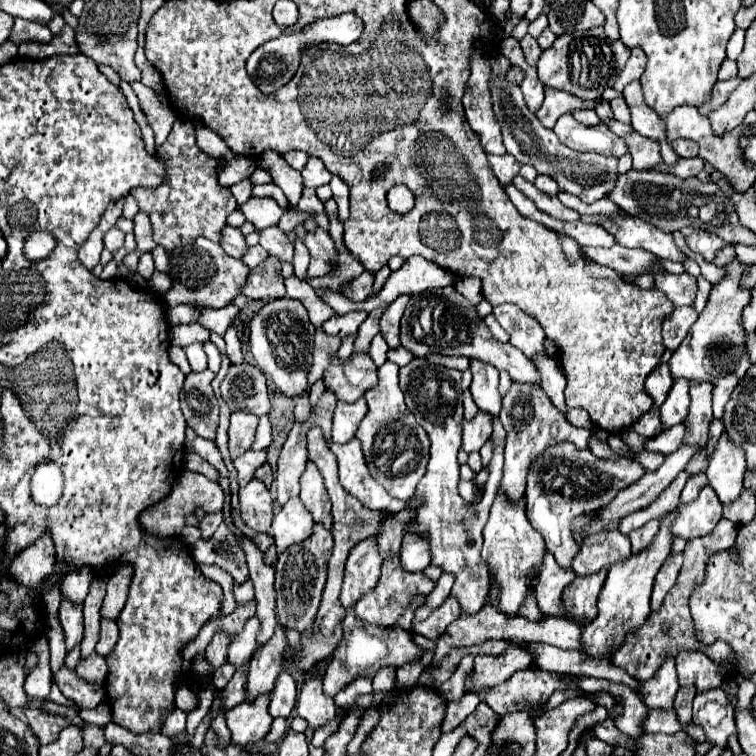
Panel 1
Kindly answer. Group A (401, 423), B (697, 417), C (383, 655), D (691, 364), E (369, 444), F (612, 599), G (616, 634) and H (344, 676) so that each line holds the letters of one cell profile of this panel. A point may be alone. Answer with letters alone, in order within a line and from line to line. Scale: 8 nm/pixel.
A E
B
C H
D
F G

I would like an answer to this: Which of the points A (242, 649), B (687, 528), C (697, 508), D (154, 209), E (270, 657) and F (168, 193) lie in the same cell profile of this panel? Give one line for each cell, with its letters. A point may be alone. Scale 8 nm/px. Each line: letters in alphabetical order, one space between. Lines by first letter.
A
B C
D F
E

